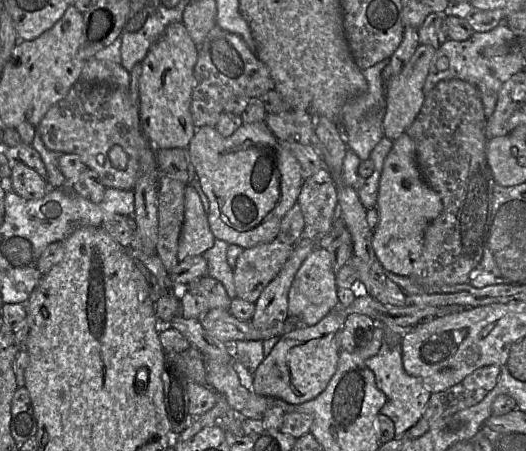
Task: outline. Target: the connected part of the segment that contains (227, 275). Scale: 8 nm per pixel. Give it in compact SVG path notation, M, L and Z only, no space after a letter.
M215 239L213 246L202 256L207 261L207 276L223 284L230 299L236 298L234 273L227 261L228 243Z

